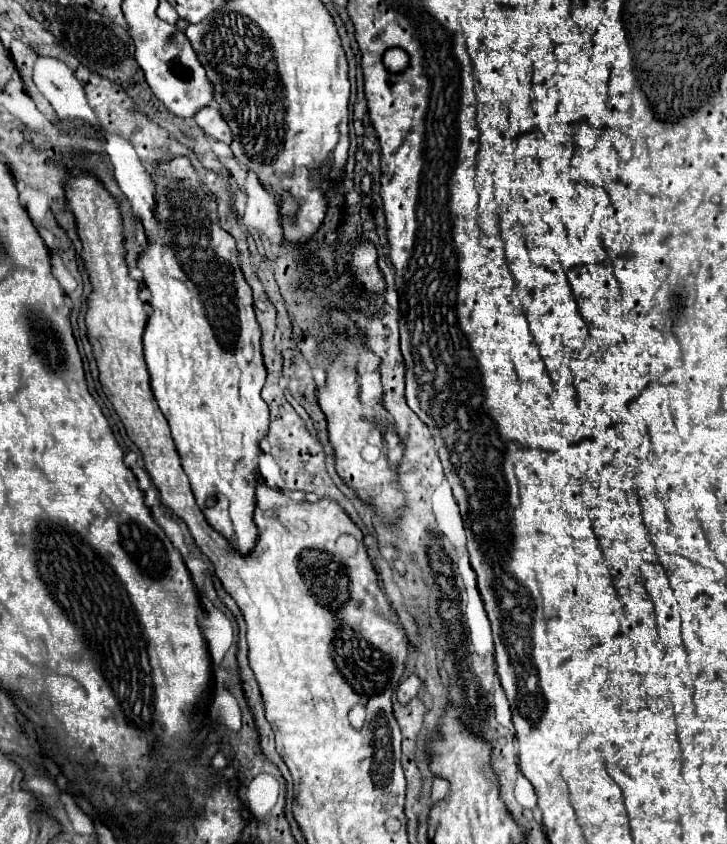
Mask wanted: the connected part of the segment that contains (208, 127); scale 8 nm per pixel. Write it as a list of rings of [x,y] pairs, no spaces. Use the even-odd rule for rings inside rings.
[[[207,105],[207,107],[199,109],[195,113],[195,121],[205,131],[205,135],[209,135],[209,137],[213,137],[217,141],[223,141],[223,143],[231,141],[231,129],[227,127],[225,119],[219,115],[217,107]]]

